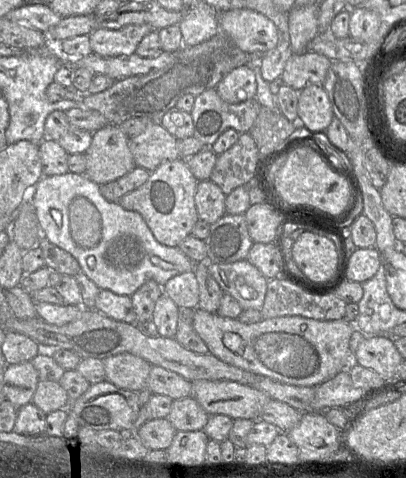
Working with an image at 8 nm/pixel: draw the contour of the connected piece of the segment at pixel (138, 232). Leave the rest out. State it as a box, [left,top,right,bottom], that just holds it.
[28,172,195,296]

